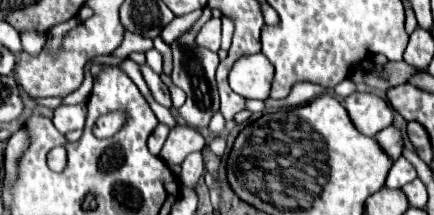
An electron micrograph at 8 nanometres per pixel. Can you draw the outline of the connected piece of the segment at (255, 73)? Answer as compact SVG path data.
M252 54L240 58L230 72L230 88L244 96L266 100L270 94L270 84L274 78L274 70L270 60L264 54Z

